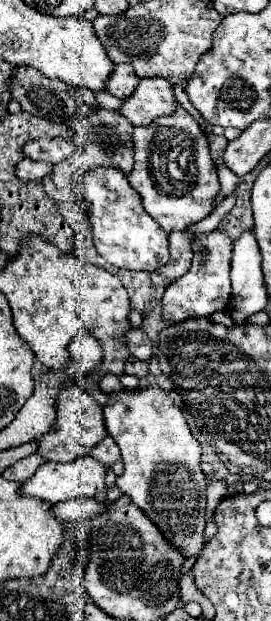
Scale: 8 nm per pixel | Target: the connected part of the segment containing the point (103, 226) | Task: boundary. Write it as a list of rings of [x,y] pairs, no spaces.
[[[100,166],[76,174],[76,190],[82,194],[82,202],[88,208],[88,222],[92,226],[92,238],[98,254],[116,268],[146,270],[168,262],[168,234],[158,222],[144,210],[140,194],[130,186],[124,172],[118,168]]]

